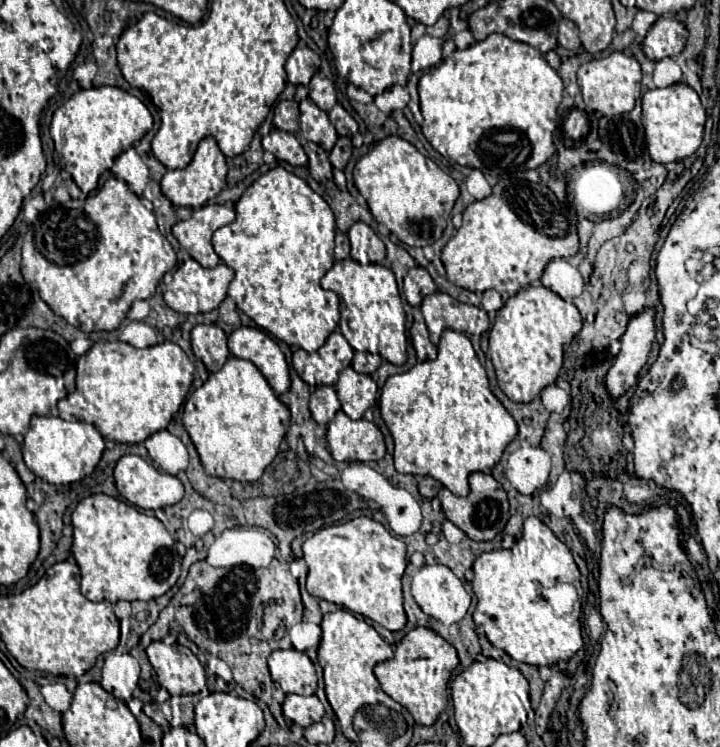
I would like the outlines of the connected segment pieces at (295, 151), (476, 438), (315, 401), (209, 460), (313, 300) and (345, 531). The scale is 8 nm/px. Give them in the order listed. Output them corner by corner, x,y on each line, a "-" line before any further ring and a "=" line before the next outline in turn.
273,130
269,136
263,138
263,148
267,152
271,152
277,160
283,160
291,166
305,166
307,164
307,156
297,140
297,136
283,132
283,130
=
445,330
441,334
441,342
439,342
439,356
435,360
425,360
425,362
419,362
417,366
413,366
409,372
403,372
403,374
395,374
395,376
389,376
383,390
381,390
381,416
395,440
395,468
397,472
401,474
413,474
413,476
431,476
435,480
439,480
445,488
449,488
455,496
467,496
469,494
469,484
467,484
467,476
471,472
485,472
485,470
491,470
499,460
501,460
501,454
505,450
505,446
517,436
517,424
513,420
513,416
509,416
509,412
505,412
505,406
493,396
491,388
489,388
489,380
487,380
487,374
485,374
485,368
481,366
475,350
473,350
473,344
471,340
461,334
461,332
455,332
455,330
=
319,386
313,394
311,394
311,402
309,402
309,410
313,420
321,426
327,428
329,420
333,420
333,416
341,410
341,404
337,400
337,394
333,390
333,386
=
229,356
225,366
219,372
209,374
207,382
185,400
183,426
209,476
255,482
273,462
277,448
285,438
289,410
253,362
=
277,166
255,180
235,204
235,222
219,228
213,234
213,248
219,258
235,270
235,280
229,284
229,298
243,310
261,330
269,332
277,340
299,346
307,352
317,352
329,334
337,328
339,320
339,296
325,292
319,280
333,266
333,238
335,218
327,202
315,194
305,180
=
359,516
321,528
303,542
303,560
309,566
307,592
311,596
371,618
393,632
405,626
401,576
407,566
407,550
403,538
393,536
381,522

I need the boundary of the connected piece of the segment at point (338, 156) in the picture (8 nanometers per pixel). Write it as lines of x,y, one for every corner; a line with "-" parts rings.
339,138
337,144
333,146
331,154
329,154
329,162
331,162
335,168
343,170
343,168
347,166
349,158
351,158
351,152
353,152
351,140
349,140
349,138

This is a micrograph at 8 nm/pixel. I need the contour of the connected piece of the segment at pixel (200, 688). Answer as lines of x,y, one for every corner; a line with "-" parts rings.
151,642
147,654
159,684
171,696
199,694
207,690
205,668
189,648
181,644
167,646
165,642

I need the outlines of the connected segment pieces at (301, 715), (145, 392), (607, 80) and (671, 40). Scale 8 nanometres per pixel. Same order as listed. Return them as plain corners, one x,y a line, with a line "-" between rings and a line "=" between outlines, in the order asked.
289,694
283,702
283,714
293,724
299,724
301,728
307,728
307,726
315,724
317,720
321,720
325,710
323,710
323,704
319,702
317,696
=
121,340
97,342
87,354
77,360
77,390
58,402
59,416
67,421
78,420
93,424
105,440
139,444
153,432
165,430
173,414
181,408
195,376
195,366
191,358
181,350
179,344
161,342
149,348
133,348
=
613,52
607,58
585,62
577,72
577,84
583,92
583,100
589,108
603,116
619,116
631,112
641,90
641,64
623,52
=
661,16
651,26
643,40
643,52
651,60
661,60
665,56
679,56
689,38
689,30
683,22
673,16

